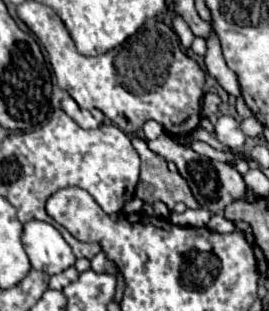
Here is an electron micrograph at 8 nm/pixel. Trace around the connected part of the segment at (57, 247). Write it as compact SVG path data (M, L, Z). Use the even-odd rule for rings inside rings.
M28 222L24 224L22 234L24 250L30 258L34 270L42 270L46 274L60 274L66 268L74 266L76 258L62 238L62 234L48 222Z

